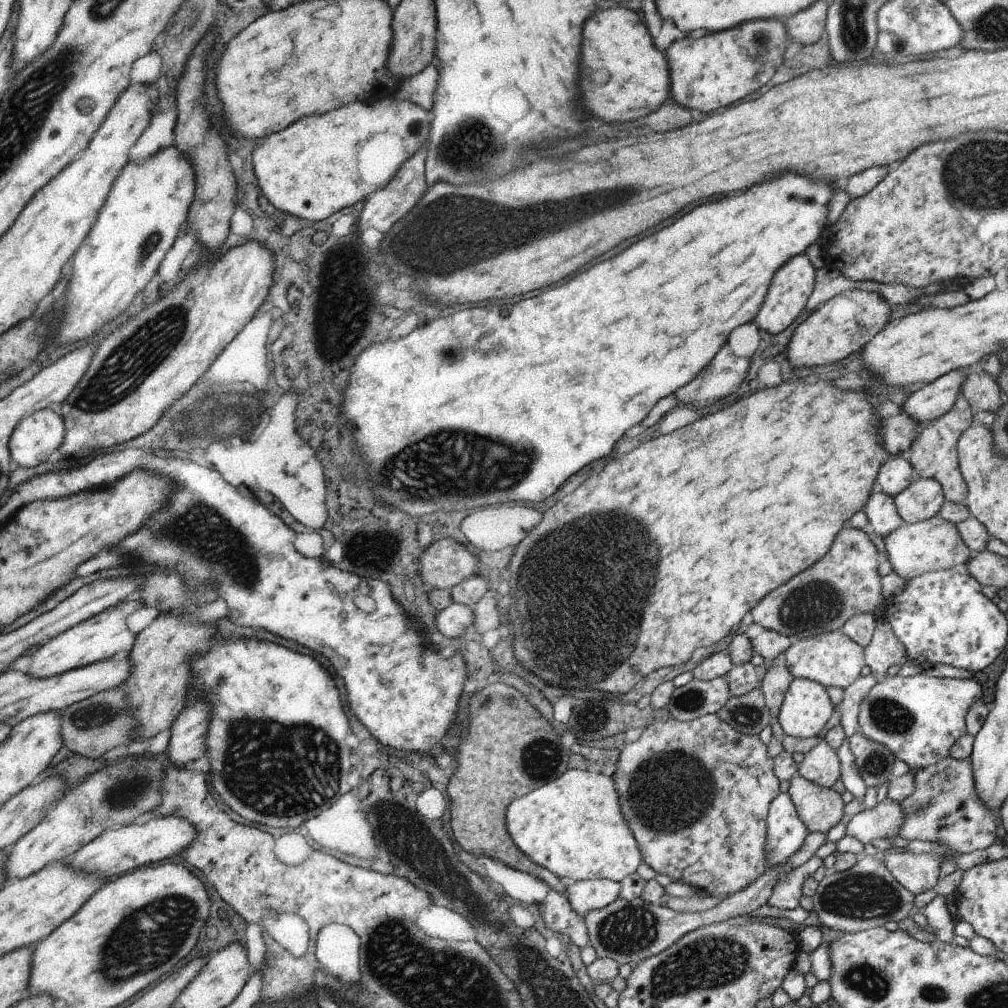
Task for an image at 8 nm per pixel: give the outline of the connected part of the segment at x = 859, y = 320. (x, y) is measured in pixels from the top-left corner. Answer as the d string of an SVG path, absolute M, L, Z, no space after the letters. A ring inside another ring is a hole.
M843 291L822 304L796 328L786 354L790 363L795 369L820 366L858 352L887 325L890 307L876 291Z

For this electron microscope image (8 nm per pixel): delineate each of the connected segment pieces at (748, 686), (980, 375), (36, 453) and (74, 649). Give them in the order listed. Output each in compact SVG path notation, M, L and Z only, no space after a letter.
M765 659L763 664L755 666L752 663L746 663L740 666L734 666L726 674L729 678L729 687L733 696L742 696L752 692L754 689L761 688L762 679L766 676L773 660Z
M978 364L974 368L978 368L978 370L970 372L966 386L961 393L968 399L974 413L980 412L980 410L984 410L984 412L998 410L1004 404L1004 400L1000 398L998 383L992 375L984 372Z
M40 409L24 417L11 434L9 449L20 466L33 467L46 462L65 440L65 420L50 409Z
M141 600L122 601L116 606L103 610L92 618L79 622L57 637L36 648L33 654L24 659L18 669L30 673L33 677L51 677L67 670L89 665L104 659L110 659L116 652L128 652L137 642L137 634L127 625L127 617L134 615L144 604Z

